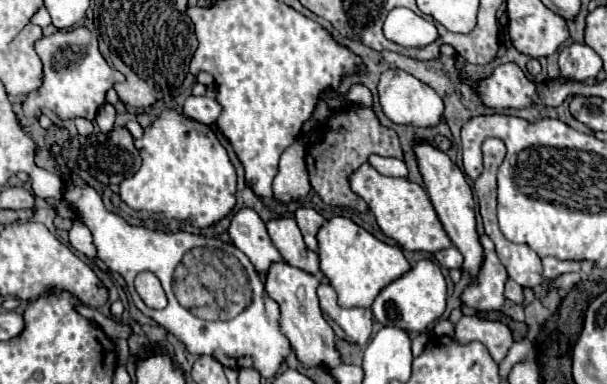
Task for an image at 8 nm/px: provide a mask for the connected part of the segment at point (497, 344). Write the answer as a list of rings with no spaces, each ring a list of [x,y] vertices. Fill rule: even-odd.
[[[464,315],[454,327],[454,339],[458,343],[480,341],[488,347],[492,359],[500,363],[512,347],[512,333],[502,321],[480,319],[476,315]]]

